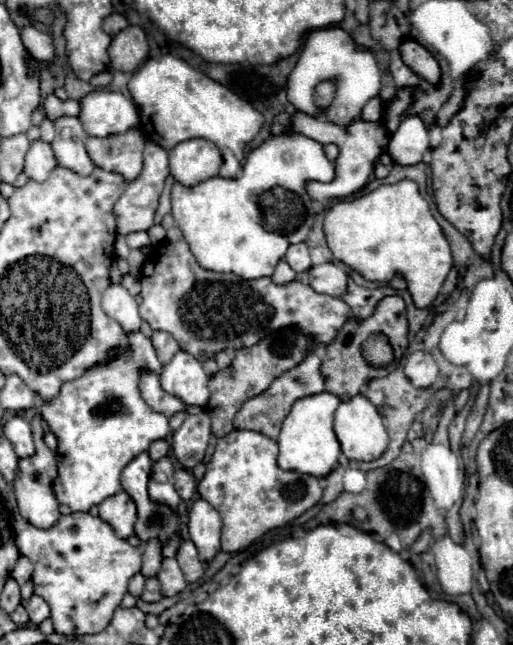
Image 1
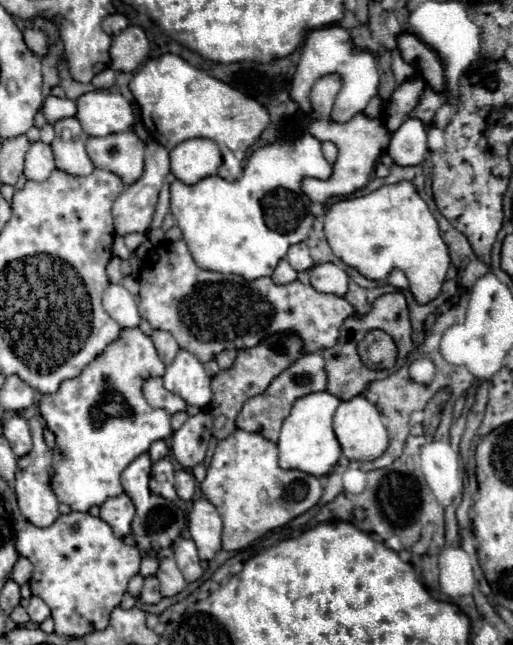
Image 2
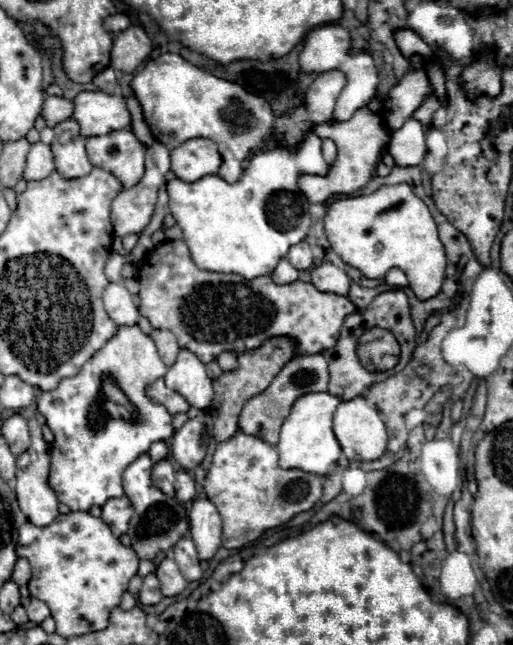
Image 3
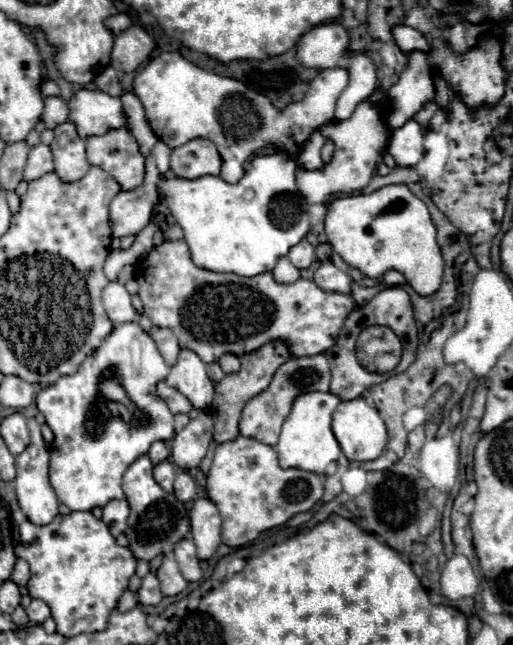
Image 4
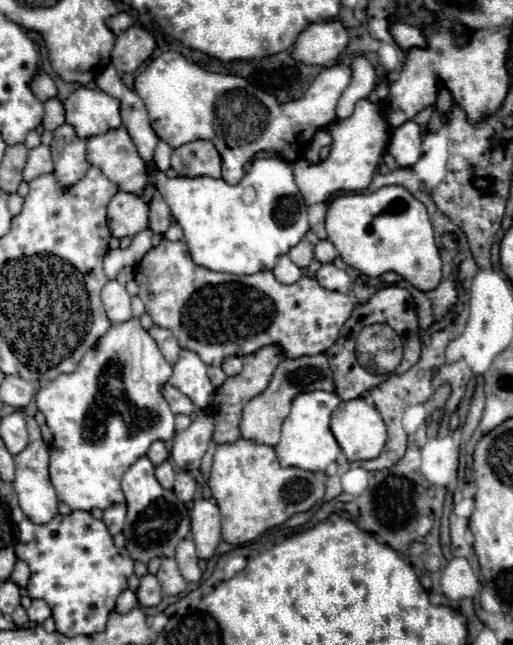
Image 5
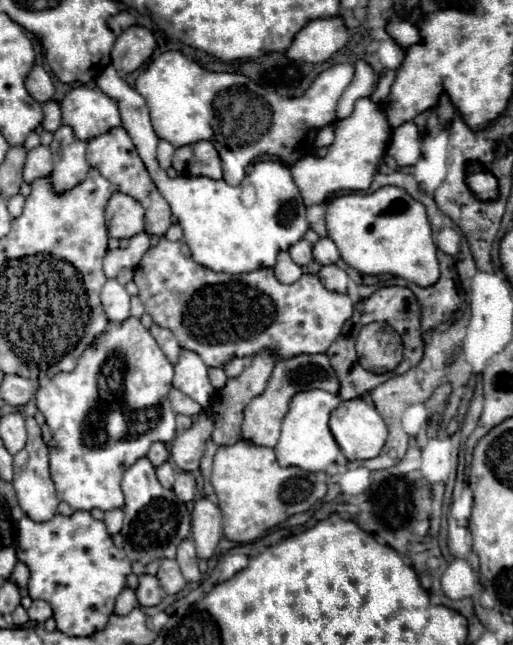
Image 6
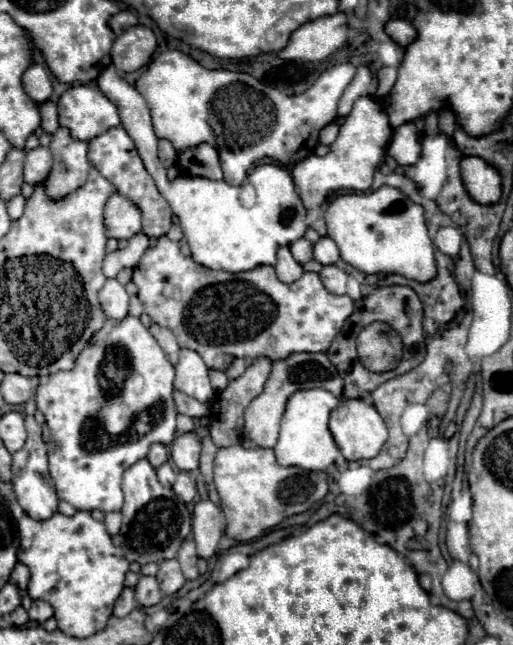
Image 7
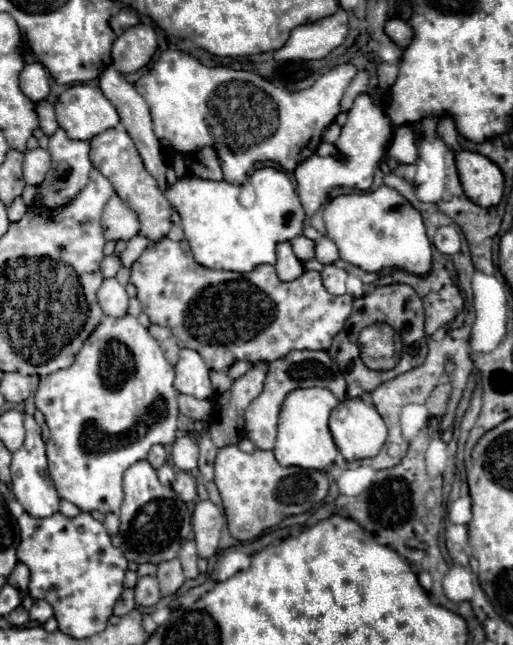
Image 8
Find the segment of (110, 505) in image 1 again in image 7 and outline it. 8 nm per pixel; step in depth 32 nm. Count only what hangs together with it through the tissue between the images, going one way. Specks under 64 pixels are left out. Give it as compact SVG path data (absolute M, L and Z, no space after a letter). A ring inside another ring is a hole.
M108 512L104 518L104 524L108 528L108 534L114 536L120 532L120 524L122 524L122 514L120 512Z

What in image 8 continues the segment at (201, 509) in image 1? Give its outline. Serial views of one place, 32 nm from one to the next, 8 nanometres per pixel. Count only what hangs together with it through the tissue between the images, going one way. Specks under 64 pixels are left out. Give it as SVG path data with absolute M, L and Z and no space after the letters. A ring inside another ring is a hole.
M202 500L196 504L192 514L192 528L200 558L210 558L216 554L224 524L226 524L224 512L214 502Z

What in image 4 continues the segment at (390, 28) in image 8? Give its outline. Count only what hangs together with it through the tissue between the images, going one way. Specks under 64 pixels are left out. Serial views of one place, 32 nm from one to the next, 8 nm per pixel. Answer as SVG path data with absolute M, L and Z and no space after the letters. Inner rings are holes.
M396 26L392 30L394 34L394 40L398 44L398 48L404 52L404 54L410 54L414 50L420 50L420 52L430 52L430 44L424 40L424 36L420 36L420 32L416 32L414 28L408 28L408 26Z

